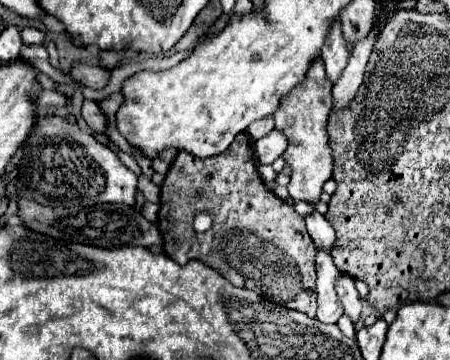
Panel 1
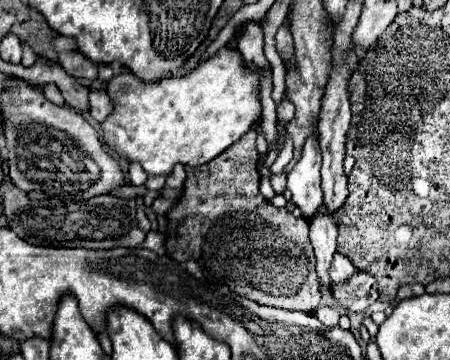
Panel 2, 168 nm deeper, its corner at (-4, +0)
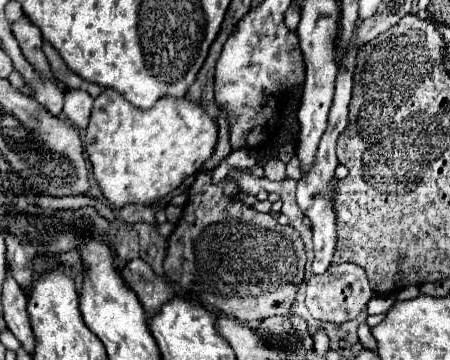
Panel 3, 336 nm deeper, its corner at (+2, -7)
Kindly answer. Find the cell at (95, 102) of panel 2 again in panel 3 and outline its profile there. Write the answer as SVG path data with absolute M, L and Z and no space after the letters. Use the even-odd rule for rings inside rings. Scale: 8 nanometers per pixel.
M66 88L64 90L64 114L66 114L66 118L78 128L86 128L90 112L92 112L92 102L94 100L86 90Z

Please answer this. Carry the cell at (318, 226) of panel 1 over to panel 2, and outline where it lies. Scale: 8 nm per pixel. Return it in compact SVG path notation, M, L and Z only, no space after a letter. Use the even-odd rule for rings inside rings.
M314 137L306 141L300 161L288 173L288 185L286 185L292 191L292 201L300 207L306 219L316 217L316 213L324 205L322 187L320 187L322 157L320 157L320 147L316 143L318 141Z

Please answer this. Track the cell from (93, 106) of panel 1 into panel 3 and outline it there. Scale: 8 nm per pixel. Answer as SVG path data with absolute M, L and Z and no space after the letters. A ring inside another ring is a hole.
M22 16L18 18L14 24L12 24L12 32L26 56L26 60L38 70L42 72L44 76L50 76L50 66L46 62L46 56L42 52L42 32L28 20L28 16Z

